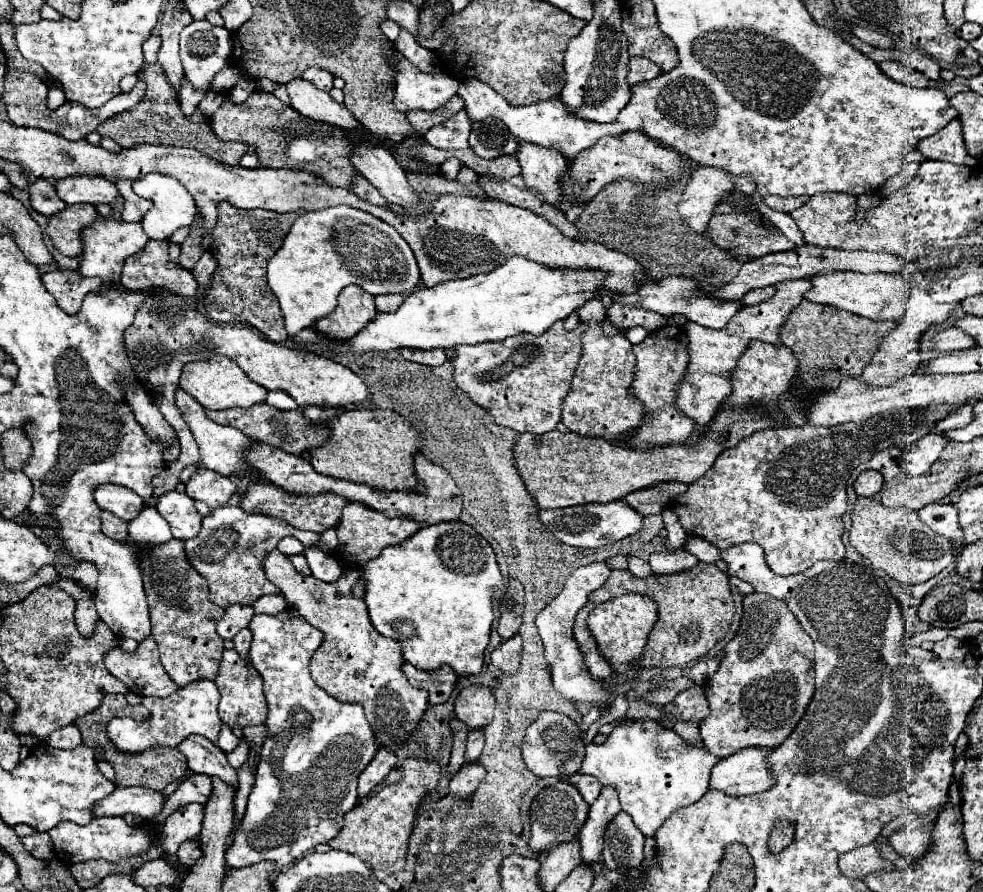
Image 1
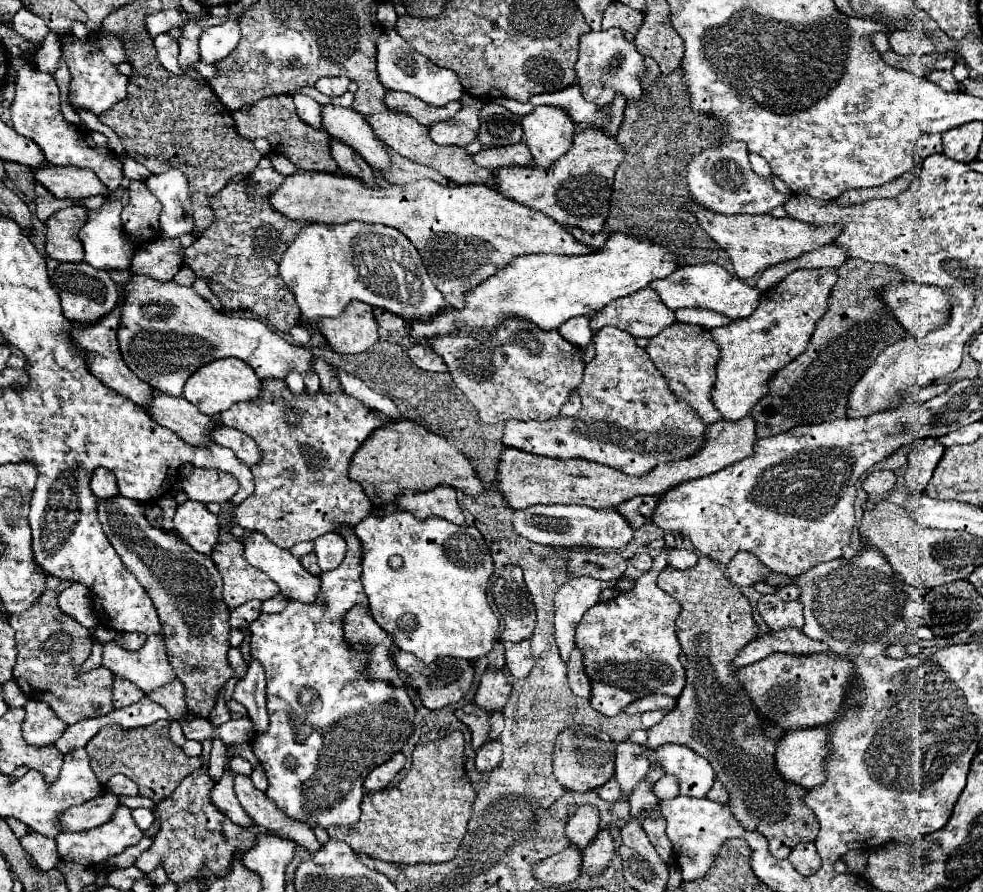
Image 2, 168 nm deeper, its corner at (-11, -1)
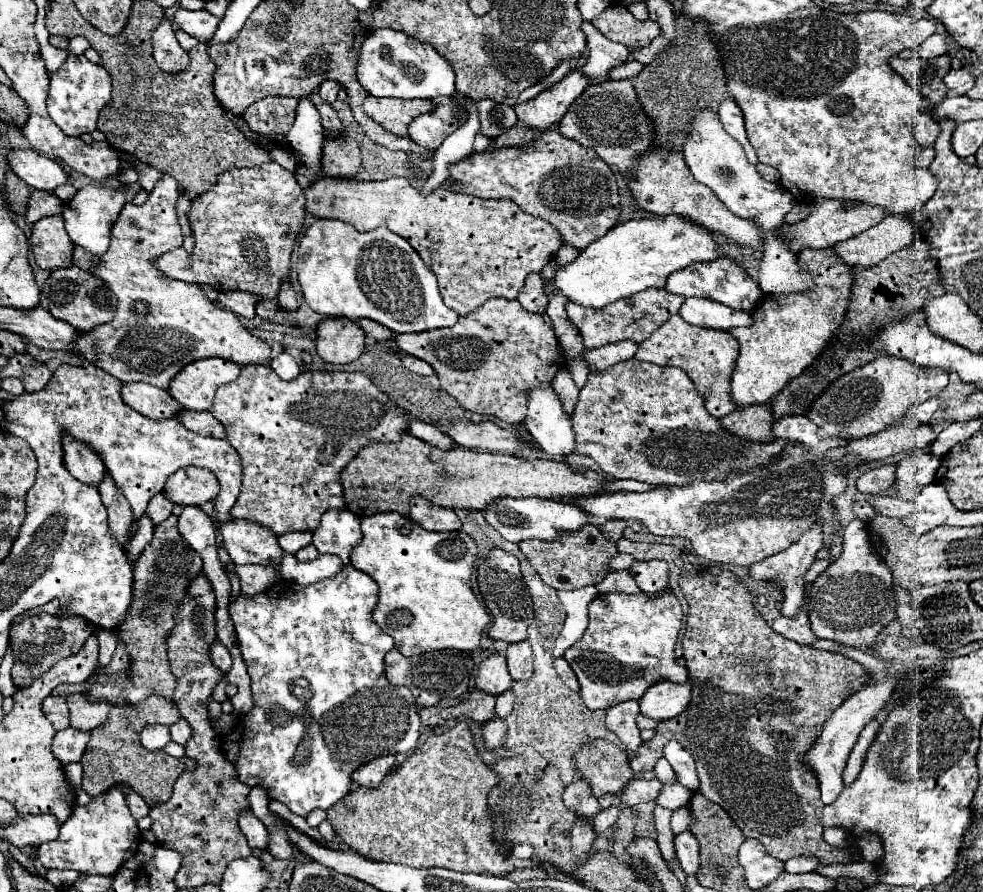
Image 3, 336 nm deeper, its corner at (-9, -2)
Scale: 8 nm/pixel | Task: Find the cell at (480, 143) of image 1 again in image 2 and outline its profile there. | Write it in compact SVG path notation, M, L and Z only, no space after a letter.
M485 103L481 109L479 141L483 147L505 147L523 139L521 117L509 113L497 103Z

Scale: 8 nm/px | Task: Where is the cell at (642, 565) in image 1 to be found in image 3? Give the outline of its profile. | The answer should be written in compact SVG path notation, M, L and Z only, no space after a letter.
M617 554L615 558L609 560L609 570L611 572L619 572L619 570L629 570L631 562L635 562L635 558L631 554Z

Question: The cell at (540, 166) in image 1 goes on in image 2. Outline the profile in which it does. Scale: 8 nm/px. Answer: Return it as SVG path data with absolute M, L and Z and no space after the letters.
M537 107L531 115L523 117L523 141L529 147L531 155L533 155L533 163L541 169L551 167L561 155L565 155L571 149L573 143L573 121L569 121L565 117L565 113L561 115L561 109L553 109L553 107Z

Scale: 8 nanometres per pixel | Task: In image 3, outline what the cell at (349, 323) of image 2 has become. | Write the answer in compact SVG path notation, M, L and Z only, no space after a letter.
M325 318L317 326L317 354L329 364L349 364L363 354L365 336L353 320Z

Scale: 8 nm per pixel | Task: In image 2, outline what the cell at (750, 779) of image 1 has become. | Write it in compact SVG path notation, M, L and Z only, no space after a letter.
M827 725L787 733L775 749L775 769L787 783L805 789L823 783Z

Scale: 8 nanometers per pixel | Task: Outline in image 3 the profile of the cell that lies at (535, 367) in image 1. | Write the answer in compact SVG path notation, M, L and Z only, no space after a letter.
M507 298L487 300L451 328L399 334L395 344L399 352L431 364L441 388L457 398L465 410L487 414L513 426L525 420L527 390L531 386L551 386L557 370L567 366L553 328L545 324L543 316L531 314L517 300Z

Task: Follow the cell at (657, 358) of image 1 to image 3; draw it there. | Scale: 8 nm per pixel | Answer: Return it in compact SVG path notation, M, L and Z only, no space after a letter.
M675 314L659 330L655 330L651 338L639 344L635 358L657 366L677 366L685 370L687 376L697 386L699 394L703 396L705 408L715 418L723 418L737 408L737 404L731 398L731 374L735 370L737 354L739 354L739 342L729 332L693 326L685 322L679 314Z

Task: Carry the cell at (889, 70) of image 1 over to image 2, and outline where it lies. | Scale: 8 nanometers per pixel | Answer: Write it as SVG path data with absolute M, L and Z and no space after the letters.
M931 71L927 75L927 79L931 83L935 83L935 85L939 85L943 91L957 91L959 89L959 85L957 85L957 81L955 81L951 71Z

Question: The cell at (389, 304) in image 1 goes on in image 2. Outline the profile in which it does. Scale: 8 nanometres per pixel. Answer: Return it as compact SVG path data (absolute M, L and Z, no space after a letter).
M375 309L375 317L377 317L379 327L383 327L389 333L393 333L393 331L397 331L397 329L401 329L401 327L407 325L407 321L403 317L399 317L395 313L389 313L385 309Z

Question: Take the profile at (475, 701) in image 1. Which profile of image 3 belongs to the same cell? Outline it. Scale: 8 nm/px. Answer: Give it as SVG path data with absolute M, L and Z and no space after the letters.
M491 654L489 658L485 658L479 664L479 672L475 678L475 686L481 688L483 692L489 692L493 696L505 692L511 688L513 678L507 672L507 662L505 662L505 654Z

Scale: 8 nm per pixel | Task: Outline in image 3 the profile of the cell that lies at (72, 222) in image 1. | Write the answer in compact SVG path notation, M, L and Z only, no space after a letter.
M47 216L33 224L29 244L33 250L35 264L41 270L69 268L71 262L71 238L65 232L61 216Z

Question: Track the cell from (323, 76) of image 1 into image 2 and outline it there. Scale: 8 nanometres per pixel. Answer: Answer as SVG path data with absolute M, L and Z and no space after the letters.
M321 77L315 83L315 89L327 97L339 97L347 91L349 79L347 77Z

